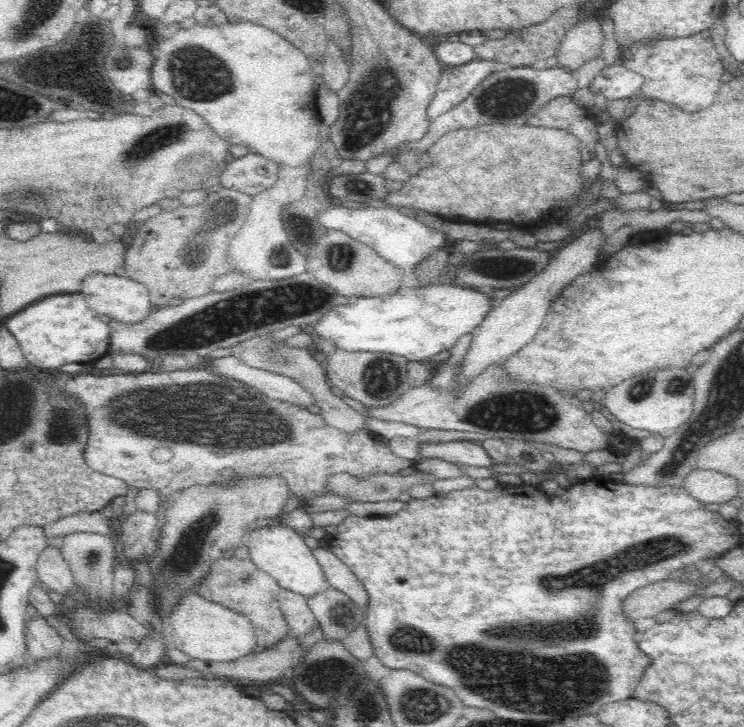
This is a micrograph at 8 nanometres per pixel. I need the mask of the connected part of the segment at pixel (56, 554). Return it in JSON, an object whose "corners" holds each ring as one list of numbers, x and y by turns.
{"corners":[[46,546,38,557,36,570,37,580,58,594,64,595,75,588,71,568,64,560,59,547]]}

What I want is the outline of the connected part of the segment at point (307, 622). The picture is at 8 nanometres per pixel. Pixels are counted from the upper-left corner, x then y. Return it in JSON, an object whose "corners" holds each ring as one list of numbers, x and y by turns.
{"corners":[[284,589,280,590,277,599,290,633,304,635,313,630,316,619,307,605,307,597]]}

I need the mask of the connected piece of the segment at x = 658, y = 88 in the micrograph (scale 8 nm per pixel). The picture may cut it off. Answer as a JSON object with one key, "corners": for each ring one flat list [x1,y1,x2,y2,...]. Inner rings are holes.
{"corners":[[706,29,687,37,662,37,651,43,635,42,620,49,618,61,644,77,640,92,646,99,672,102,686,112,698,112,714,102,718,86,723,83,720,78,725,69,719,56,712,34]]}

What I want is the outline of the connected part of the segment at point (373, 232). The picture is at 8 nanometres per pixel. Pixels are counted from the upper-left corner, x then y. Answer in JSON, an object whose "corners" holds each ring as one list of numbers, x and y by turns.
{"corners":[[333,203,330,208,318,212,318,219,327,229,345,232,350,238,373,248,384,260,403,270,412,270,434,250,451,246,451,242,442,231,430,228,390,205,380,208,367,204,367,207,363,208,348,208]]}

